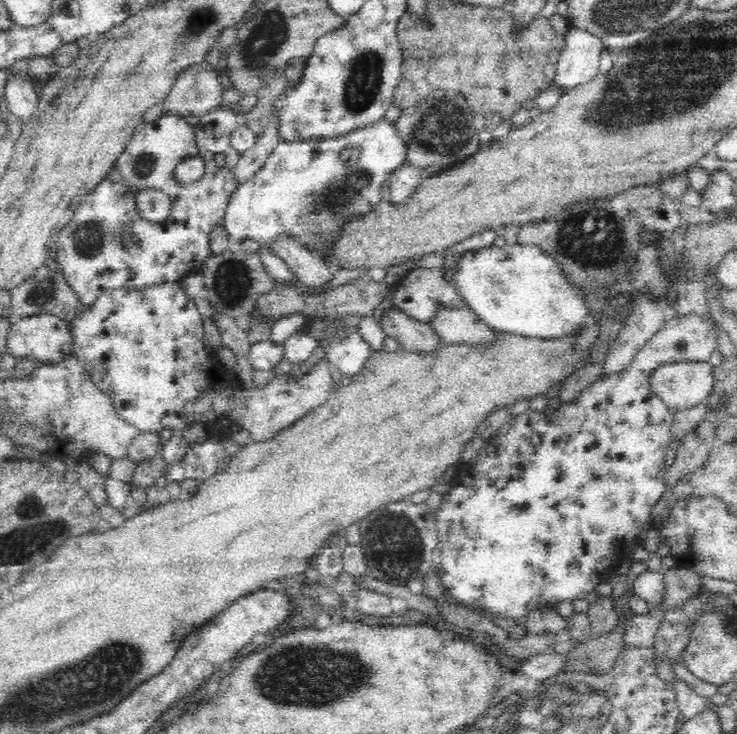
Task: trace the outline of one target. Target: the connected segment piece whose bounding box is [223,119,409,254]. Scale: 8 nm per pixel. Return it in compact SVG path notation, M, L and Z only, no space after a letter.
M386 119L333 139L309 140L297 143L279 142L271 152L268 160L262 165L262 168L259 168L258 172L250 176L250 178L240 185L236 192L232 194L223 218L223 225L226 231L228 231L228 238L234 240L234 242L238 242L238 244L241 244L244 240L255 240L262 246L267 246L268 242L270 242L278 232L282 232L283 230L283 232L291 232L296 238L303 240L308 247L317 251L317 254L319 254L319 249L326 244L324 240L332 238L330 234L336 234L336 232L342 228L342 224L346 224L346 220L350 220L350 216L354 216L354 214L364 214L364 212L368 212L374 204L381 202L381 193L385 182L398 167L401 167L407 162L408 153L409 144L406 144L406 141L400 136L400 131L398 131L396 124L388 122Z

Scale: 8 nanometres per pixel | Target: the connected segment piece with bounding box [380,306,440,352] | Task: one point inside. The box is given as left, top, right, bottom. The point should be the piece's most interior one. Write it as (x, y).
(411, 333)

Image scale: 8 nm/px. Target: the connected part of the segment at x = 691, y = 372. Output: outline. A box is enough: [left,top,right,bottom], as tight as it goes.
[652,361,717,410]

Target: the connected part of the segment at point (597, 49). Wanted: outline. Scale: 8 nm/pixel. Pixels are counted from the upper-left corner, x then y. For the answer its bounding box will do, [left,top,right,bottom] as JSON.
[554,28,604,96]

